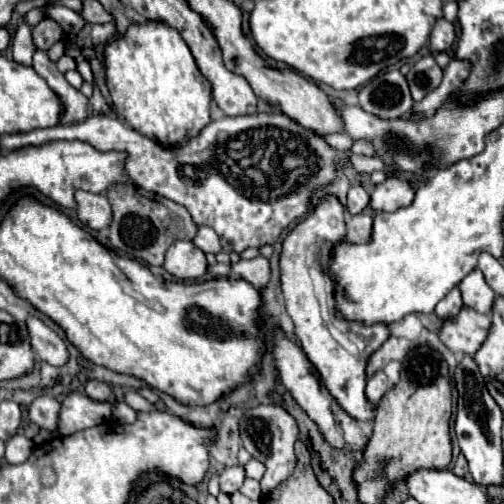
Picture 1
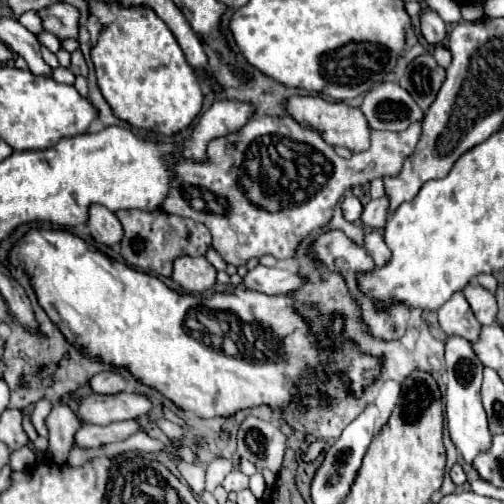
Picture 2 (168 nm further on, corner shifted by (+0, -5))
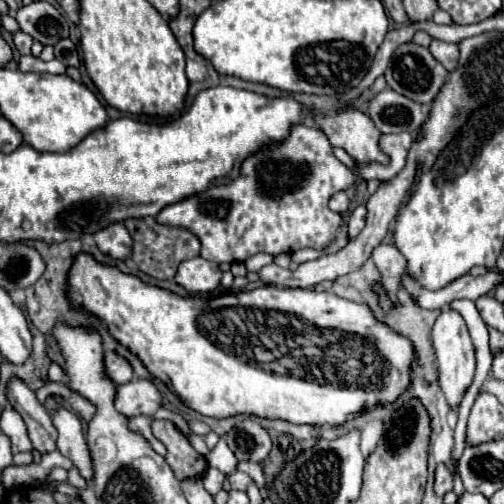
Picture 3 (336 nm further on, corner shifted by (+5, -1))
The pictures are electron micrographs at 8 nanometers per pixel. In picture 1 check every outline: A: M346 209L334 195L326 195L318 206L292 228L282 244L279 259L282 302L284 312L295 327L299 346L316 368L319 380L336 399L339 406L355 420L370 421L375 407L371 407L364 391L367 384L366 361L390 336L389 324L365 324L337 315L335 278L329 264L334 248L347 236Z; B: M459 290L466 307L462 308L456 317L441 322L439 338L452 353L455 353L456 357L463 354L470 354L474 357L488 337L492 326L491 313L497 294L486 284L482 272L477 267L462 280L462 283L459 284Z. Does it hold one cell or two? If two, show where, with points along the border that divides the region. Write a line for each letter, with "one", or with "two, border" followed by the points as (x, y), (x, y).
A: one
B: two, border (466, 306), (480, 313), (490, 314)

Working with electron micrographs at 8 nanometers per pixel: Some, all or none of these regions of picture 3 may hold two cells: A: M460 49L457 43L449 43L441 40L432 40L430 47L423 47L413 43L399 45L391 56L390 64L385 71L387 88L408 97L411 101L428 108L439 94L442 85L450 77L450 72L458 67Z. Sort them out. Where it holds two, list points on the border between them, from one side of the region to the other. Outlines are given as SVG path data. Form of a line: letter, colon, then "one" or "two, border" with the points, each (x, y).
A: two, border (428, 47), (428, 50), (450, 71)

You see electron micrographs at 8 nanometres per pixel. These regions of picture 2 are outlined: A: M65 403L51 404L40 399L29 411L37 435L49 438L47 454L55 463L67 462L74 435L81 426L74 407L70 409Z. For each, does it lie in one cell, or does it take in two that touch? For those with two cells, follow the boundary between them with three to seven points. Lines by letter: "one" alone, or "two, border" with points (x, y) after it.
A: two, border (53, 404), (44, 421), (49, 437)

